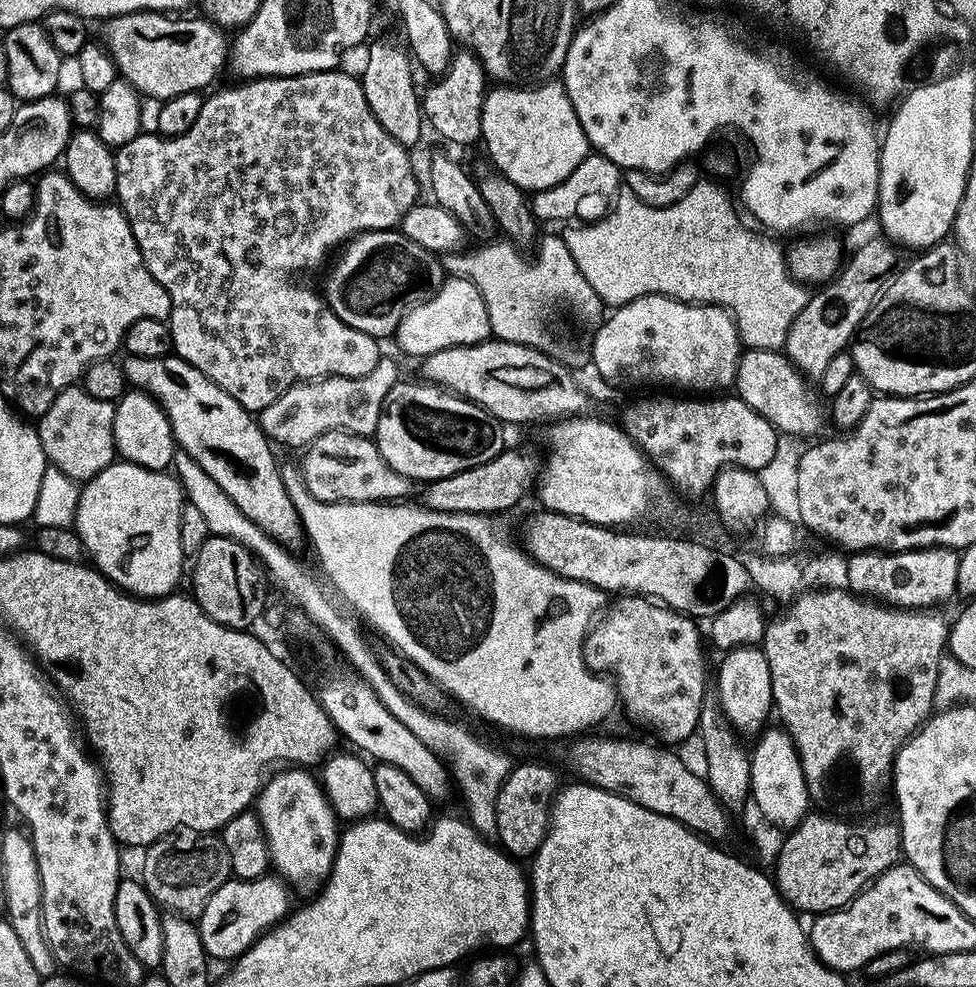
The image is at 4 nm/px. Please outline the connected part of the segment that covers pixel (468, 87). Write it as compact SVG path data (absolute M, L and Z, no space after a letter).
M460 50L449 60L440 80L422 100L422 116L432 123L432 128L444 140L452 144L472 144L481 139L480 119L484 109L486 73L479 57L468 50Z

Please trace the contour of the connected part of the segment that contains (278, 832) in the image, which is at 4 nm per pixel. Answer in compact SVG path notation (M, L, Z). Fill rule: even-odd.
M292 766L287 770L280 771L264 781L264 787L261 788L260 795L254 801L256 817L262 822L266 834L268 859L271 867L273 869L277 868L275 871L289 885L295 886L297 884L300 888L308 888L311 884L316 884L315 886L323 885L332 872L332 866L336 862L336 848L340 844L342 828L338 823L338 817L328 800L328 795L324 793L323 783L317 777L315 780L308 773L311 771L307 767Z

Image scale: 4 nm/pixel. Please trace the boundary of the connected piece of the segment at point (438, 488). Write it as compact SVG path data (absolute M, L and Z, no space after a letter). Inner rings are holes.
M509 447L499 452L490 462L462 470L441 480L429 480L423 485L423 507L439 512L479 512L493 514L512 508L528 491L533 491L538 480L538 460L532 452L519 452Z

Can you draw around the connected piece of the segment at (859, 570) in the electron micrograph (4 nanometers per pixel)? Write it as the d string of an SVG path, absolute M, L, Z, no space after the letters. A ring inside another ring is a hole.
M910 548L907 552L869 550L847 557L851 591L889 606L928 610L957 595L960 552L955 548Z

